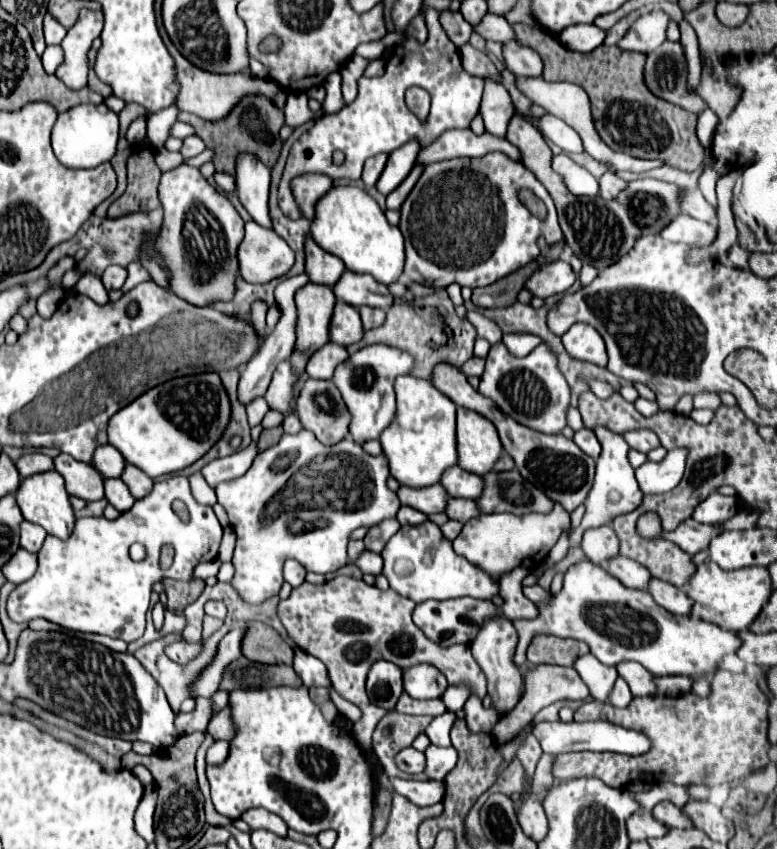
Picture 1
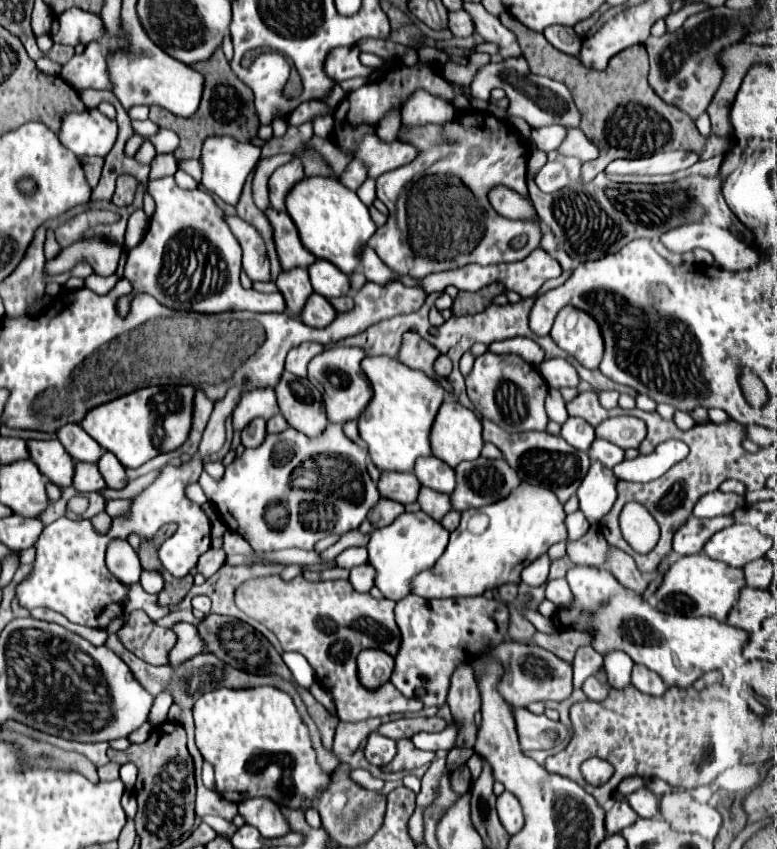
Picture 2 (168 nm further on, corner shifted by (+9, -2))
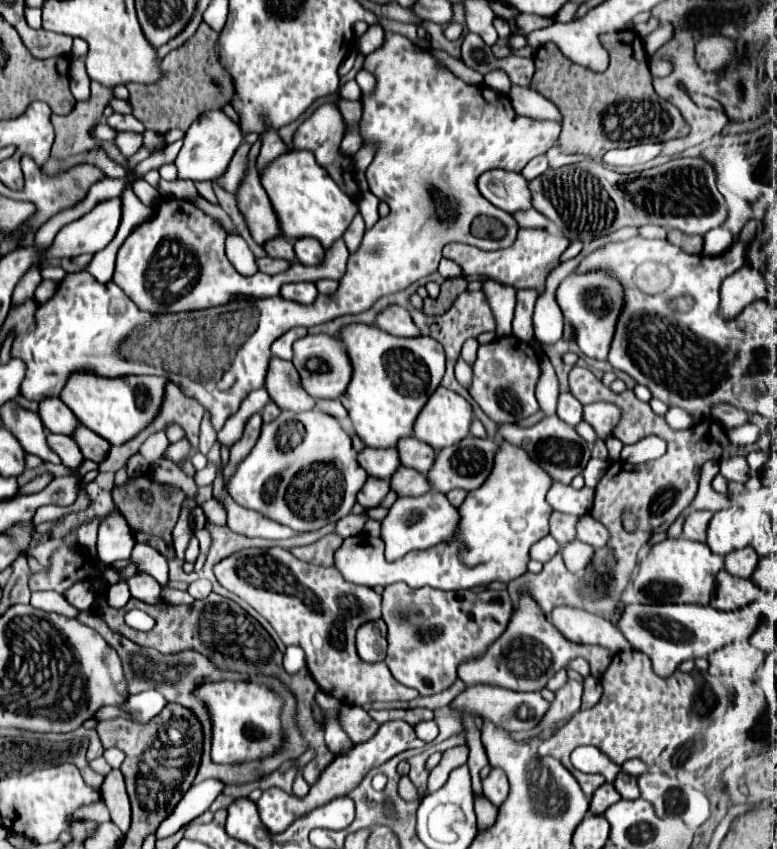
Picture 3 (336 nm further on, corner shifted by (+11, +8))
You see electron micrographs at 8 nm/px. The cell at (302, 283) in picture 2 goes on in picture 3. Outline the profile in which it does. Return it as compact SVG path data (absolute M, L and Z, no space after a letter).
M281 235L281 237L275 237L273 241L267 241L263 245L263 249L267 251L269 257L273 259L287 259L287 261L295 261L295 253L293 253L293 245Z

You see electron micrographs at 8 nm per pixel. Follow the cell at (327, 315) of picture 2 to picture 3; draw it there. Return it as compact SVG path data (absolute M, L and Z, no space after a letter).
M289 283L289 285L281 285L281 297L307 305L315 301L317 289L315 283Z

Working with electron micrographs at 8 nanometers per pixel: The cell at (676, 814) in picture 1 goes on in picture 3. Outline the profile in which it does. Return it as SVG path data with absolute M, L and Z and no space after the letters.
M619 773L615 779L615 789L621 795L621 799L639 799L639 787L637 787L637 777L627 775L627 773Z

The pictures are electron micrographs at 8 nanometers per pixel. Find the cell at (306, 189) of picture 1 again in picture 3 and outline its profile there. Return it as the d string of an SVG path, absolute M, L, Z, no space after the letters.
M267 127L261 133L261 153L257 159L257 169L261 171L271 159L275 159L277 155L283 155L287 151L285 143L281 141L281 137L277 135L277 131L273 127Z

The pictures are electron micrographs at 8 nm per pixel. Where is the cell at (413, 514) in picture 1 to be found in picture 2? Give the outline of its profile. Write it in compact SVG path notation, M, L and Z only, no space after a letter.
M381 499L375 509L371 509L369 513L369 521L379 529L379 527L387 527L391 525L401 513L405 513L405 507L399 503L393 503L389 499Z

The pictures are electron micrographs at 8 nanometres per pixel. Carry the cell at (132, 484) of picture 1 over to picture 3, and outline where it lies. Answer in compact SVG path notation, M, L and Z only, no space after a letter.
M79 425L79 427L77 427L77 433L73 433L73 441L75 441L77 447L81 449L83 457L85 457L85 459L91 459L91 461L95 461L95 463L101 463L101 461L105 459L107 451L109 451L109 447L111 447L103 437L99 437L97 433L89 431L89 429L83 427L83 425Z

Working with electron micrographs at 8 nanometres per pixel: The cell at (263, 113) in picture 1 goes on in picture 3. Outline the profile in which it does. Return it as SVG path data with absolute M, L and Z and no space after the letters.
M201 23L197 33L187 39L179 49L171 51L161 67L165 69L165 77L157 81L157 85L133 85L129 83L129 103L133 107L133 115L151 131L165 135L173 127L187 131L189 125L209 109L221 109L233 99L233 81L225 69L221 69L215 43L219 33L213 31L207 23Z

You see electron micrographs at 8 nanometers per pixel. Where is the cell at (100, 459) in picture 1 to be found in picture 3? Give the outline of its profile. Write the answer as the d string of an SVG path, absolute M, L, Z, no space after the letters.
M49 397L45 401L39 401L39 411L37 413L39 413L45 429L51 431L51 433L71 435L73 429L79 425L73 411L69 411L67 405L57 397Z

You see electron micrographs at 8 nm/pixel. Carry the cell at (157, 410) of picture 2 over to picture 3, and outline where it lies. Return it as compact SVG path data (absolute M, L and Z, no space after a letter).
M75 373L65 381L61 401L75 413L87 429L95 431L111 445L121 445L135 437L157 415L163 403L163 389L167 379L155 375L129 375L129 377L93 377L93 373Z

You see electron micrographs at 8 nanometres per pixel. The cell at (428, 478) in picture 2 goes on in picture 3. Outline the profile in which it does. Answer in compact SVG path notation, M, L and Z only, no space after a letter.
M403 437L403 441L397 443L397 451L401 457L401 465L417 469L419 473L427 473L435 459L435 451L415 437Z

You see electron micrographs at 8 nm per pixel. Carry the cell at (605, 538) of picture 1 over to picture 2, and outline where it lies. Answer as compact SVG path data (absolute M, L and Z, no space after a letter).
M575 511L575 513L567 515L565 525L567 525L567 531L569 531L569 541L581 539L589 531L589 523L587 523L587 519L581 511Z

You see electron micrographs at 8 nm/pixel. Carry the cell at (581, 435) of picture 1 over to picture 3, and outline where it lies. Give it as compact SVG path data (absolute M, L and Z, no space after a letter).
M561 393L559 401L557 401L557 415L565 423L575 427L583 419L583 405L571 393Z

